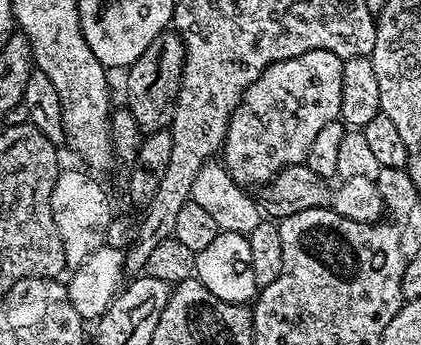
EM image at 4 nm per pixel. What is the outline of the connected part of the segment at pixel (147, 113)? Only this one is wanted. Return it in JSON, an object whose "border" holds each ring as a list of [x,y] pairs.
{"border":[[[174,30],[163,31],[153,37],[149,49],[137,57],[127,75],[127,99],[125,105],[133,113],[134,120],[144,133],[148,131],[166,131],[173,121],[173,113],[177,105],[177,93],[181,89],[185,49],[183,39]]]}

